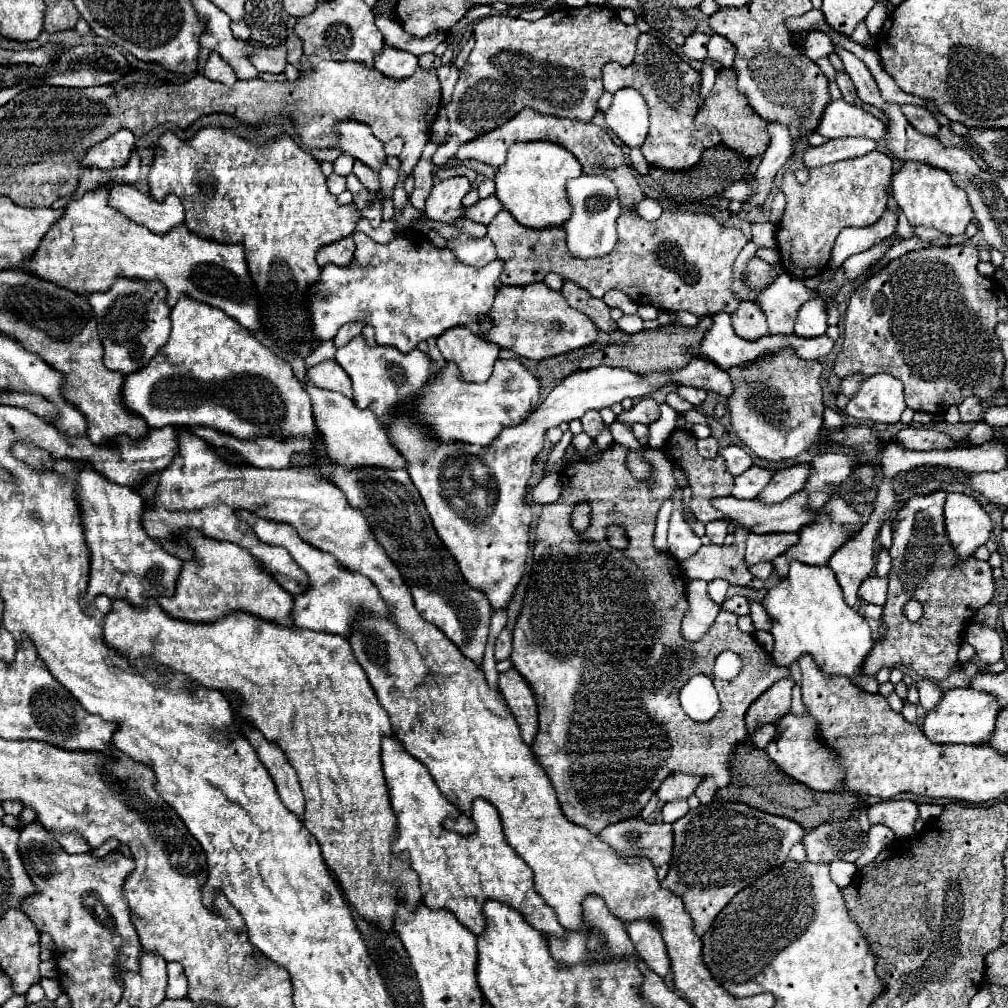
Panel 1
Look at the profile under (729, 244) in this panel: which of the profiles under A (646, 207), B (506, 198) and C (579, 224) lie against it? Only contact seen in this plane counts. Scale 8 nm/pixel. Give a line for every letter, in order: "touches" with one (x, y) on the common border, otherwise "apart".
A: touches (646, 219)
B: touches (525, 225)
C: touches (593, 256)

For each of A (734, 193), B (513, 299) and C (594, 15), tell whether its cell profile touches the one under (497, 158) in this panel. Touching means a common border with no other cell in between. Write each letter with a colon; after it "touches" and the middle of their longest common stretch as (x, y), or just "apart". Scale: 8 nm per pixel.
A: apart
B: apart
C: touches (514, 117)

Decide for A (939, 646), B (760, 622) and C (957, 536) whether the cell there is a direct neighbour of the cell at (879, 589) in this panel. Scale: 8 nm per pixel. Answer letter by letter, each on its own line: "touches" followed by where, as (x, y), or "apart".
A: touches (886, 591)
B: apart
C: apart

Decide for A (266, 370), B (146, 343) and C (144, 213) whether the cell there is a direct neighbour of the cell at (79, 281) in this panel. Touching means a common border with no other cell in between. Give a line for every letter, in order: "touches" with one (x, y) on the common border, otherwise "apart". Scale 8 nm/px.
A: touches (213, 307)
B: touches (137, 279)
C: touches (136, 221)

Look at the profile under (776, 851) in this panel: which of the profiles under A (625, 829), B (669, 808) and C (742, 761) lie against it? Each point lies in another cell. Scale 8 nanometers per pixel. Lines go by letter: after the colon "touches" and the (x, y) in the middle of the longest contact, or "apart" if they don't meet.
A: touches (671, 852)
B: touches (681, 817)
C: touches (776, 815)

